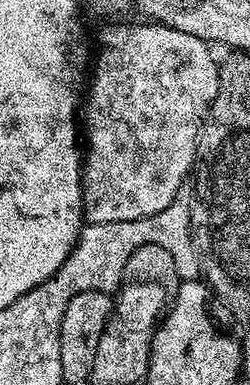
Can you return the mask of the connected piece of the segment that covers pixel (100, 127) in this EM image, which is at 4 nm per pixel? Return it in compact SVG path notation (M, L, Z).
M143 22L147 24L115 24L100 34L103 45L99 48L99 57L94 57L93 71L89 76L89 87L81 104L81 132L85 137L85 155L83 158L83 219L88 224L101 222L133 222L137 218L145 218L153 214L161 214L165 206L169 206L184 191L183 183L188 183L193 169L196 167L195 151L199 141L199 132L203 129L203 119L211 109L213 98L219 93L219 64L210 52L208 41L197 38L193 34L185 34L185 30L173 30L164 24Z

